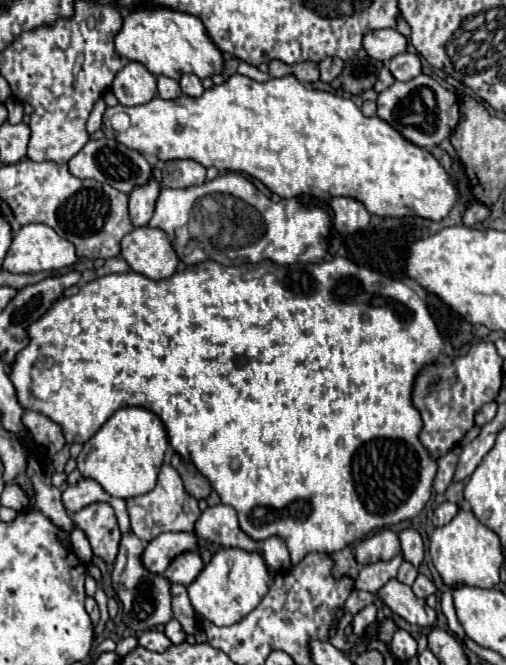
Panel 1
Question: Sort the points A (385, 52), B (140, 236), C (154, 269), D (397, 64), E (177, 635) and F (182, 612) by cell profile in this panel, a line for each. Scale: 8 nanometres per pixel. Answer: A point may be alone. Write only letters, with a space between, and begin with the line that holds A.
A
B C
D
E
F

